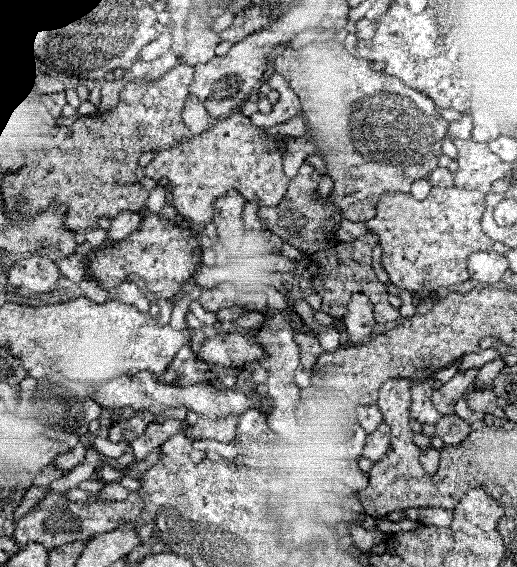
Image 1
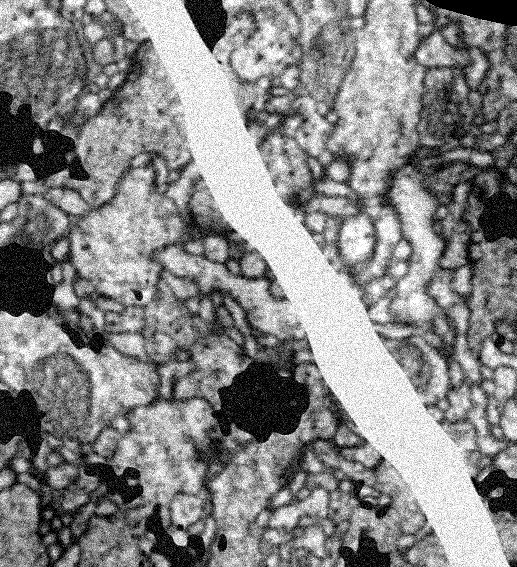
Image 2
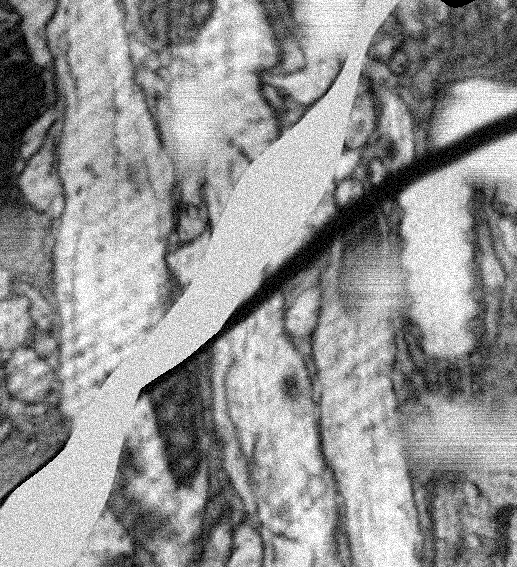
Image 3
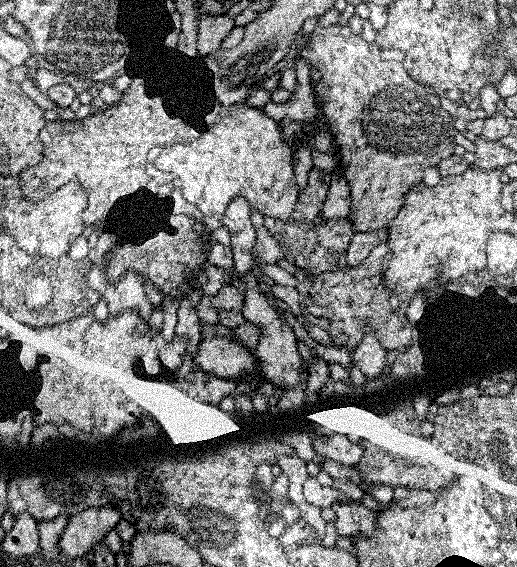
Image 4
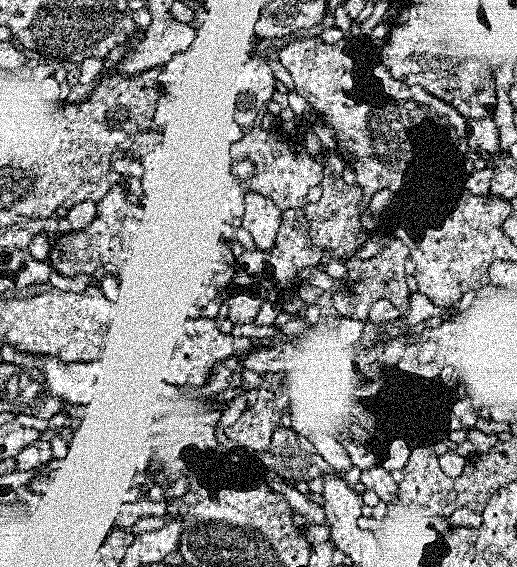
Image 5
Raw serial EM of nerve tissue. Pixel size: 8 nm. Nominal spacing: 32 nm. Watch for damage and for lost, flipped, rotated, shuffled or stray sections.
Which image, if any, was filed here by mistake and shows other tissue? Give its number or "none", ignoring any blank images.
3

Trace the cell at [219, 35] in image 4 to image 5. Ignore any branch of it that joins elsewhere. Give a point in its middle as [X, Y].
[164, 37]

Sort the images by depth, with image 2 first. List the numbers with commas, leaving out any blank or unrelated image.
2, 4, 1, 5

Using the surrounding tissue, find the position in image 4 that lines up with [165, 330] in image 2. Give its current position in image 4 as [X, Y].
[314, 243]

